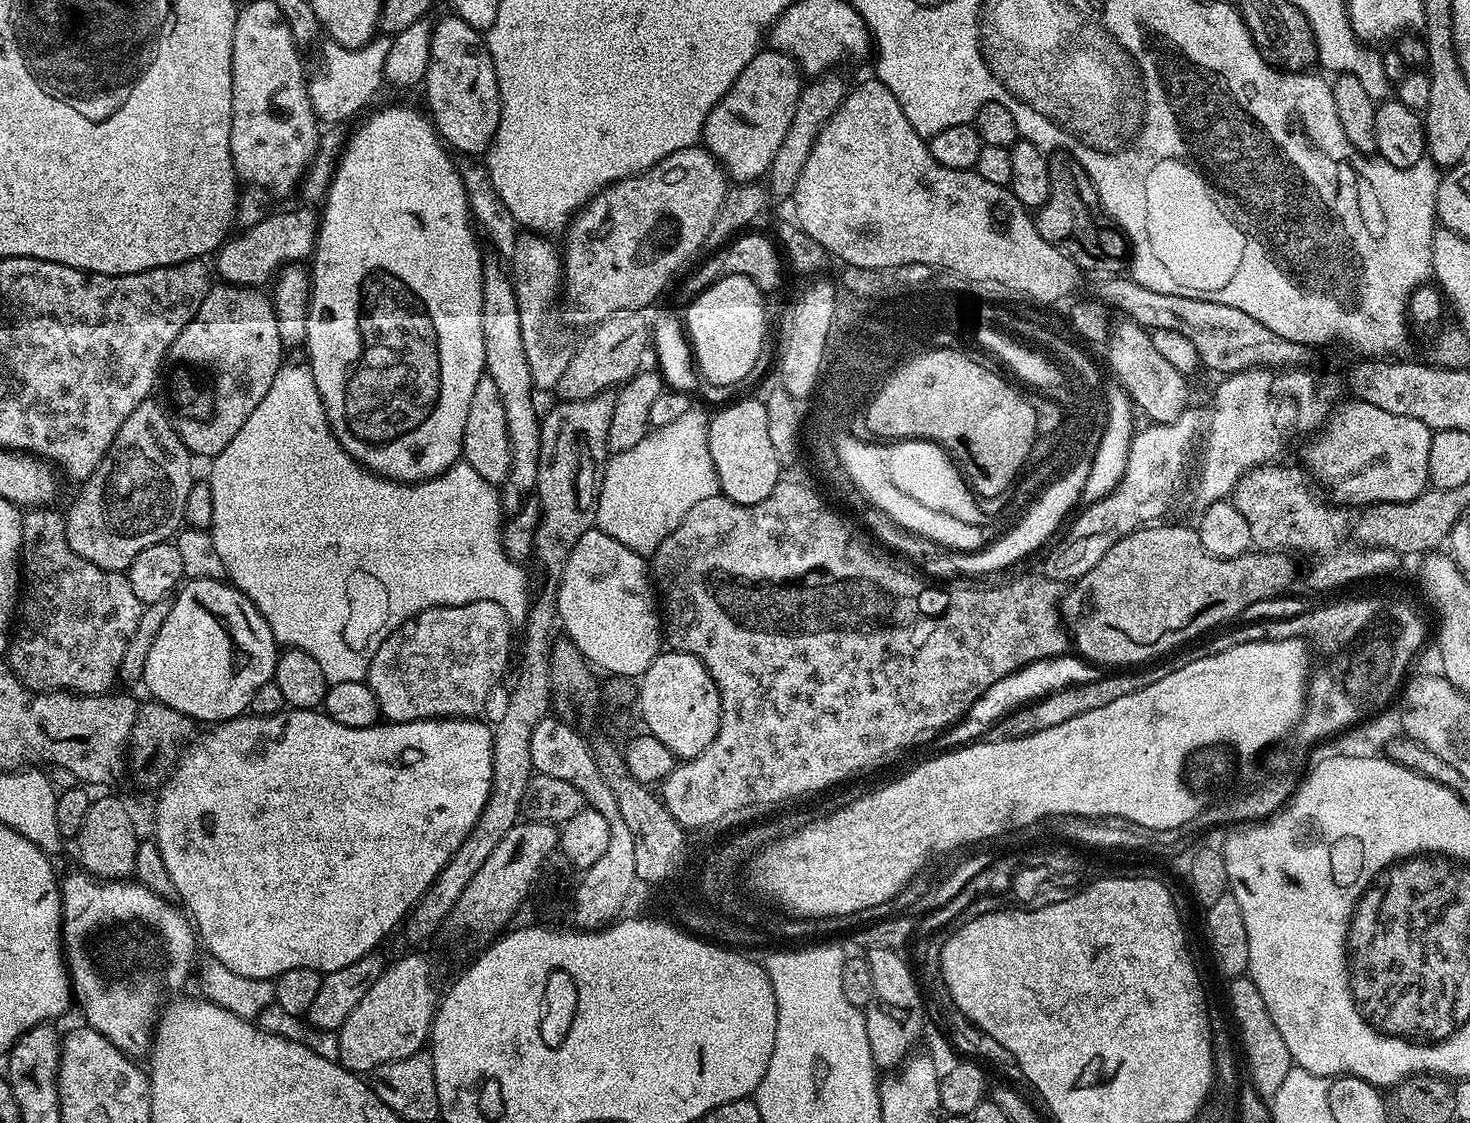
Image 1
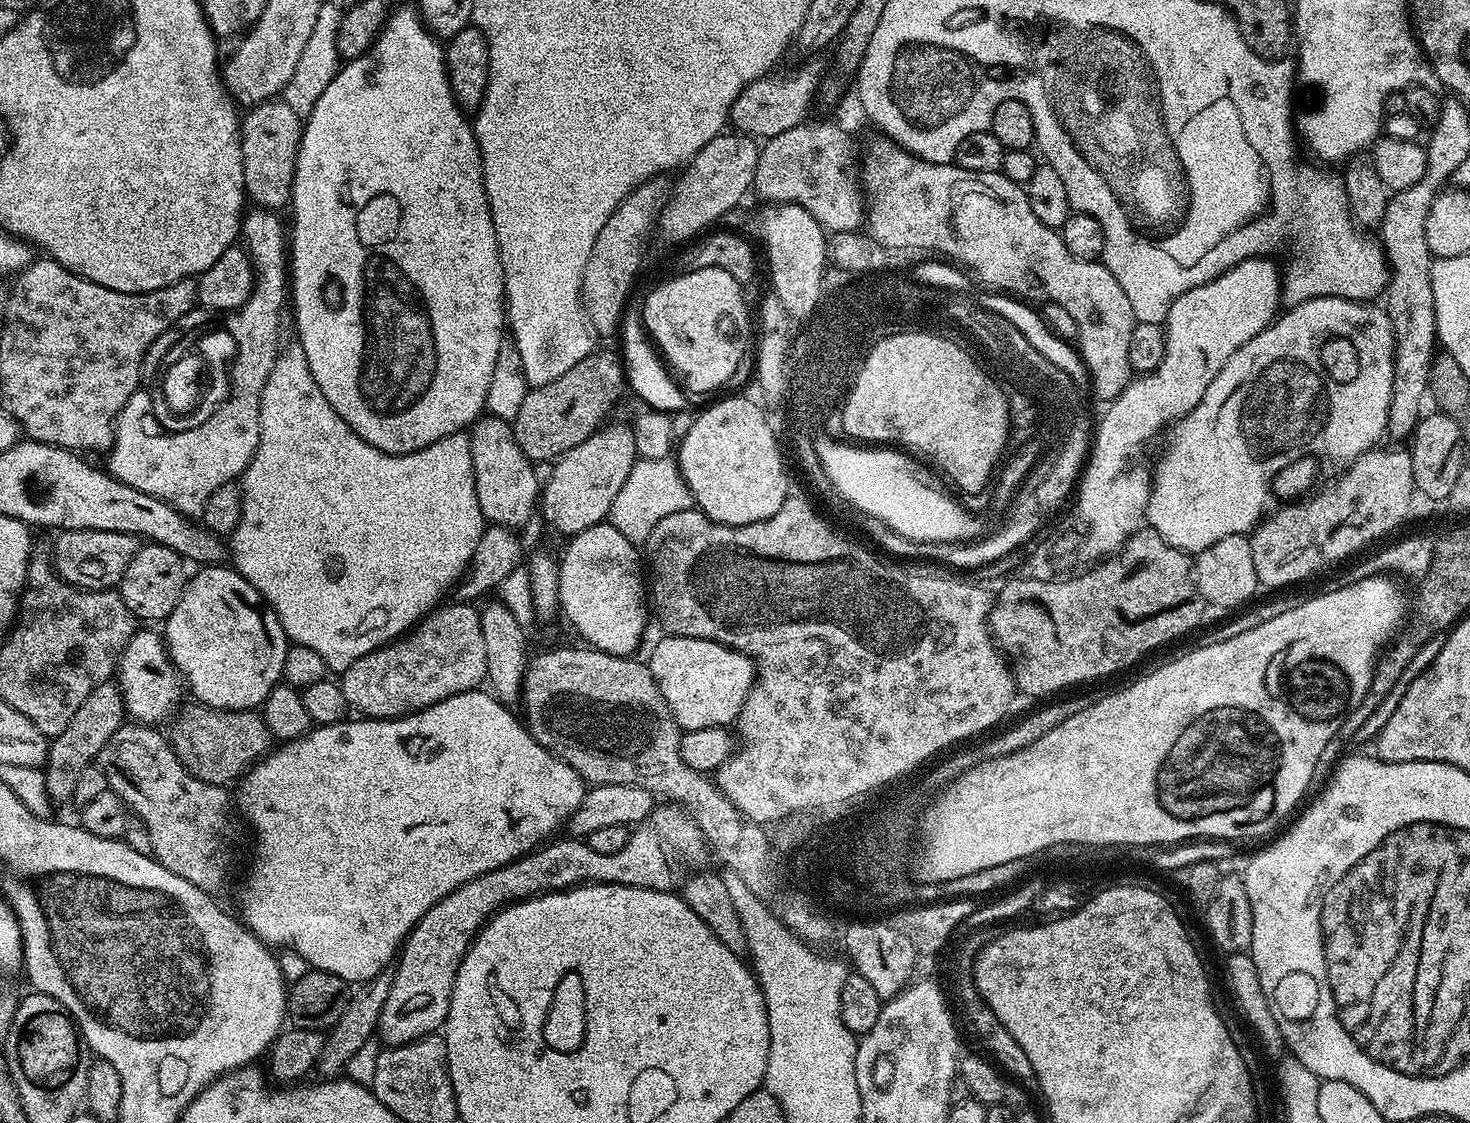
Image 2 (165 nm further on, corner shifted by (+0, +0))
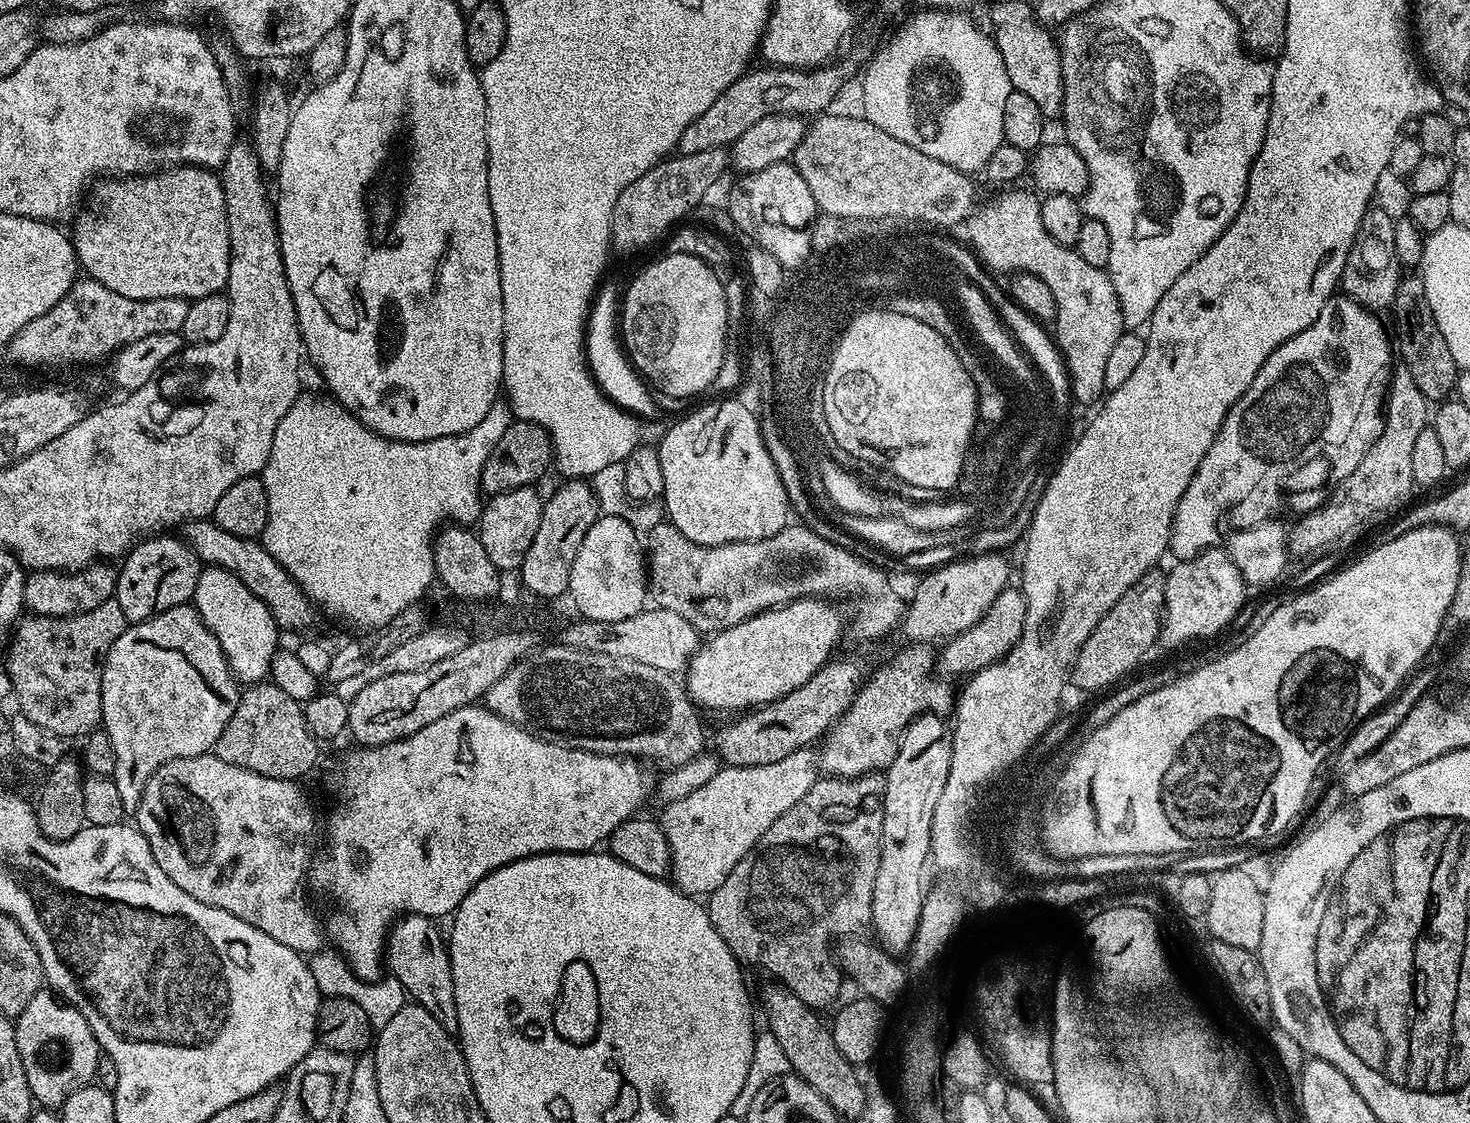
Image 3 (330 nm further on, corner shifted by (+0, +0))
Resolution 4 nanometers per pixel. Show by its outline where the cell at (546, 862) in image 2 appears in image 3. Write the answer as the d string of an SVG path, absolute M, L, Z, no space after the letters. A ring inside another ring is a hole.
M807 747L781 758L779 762L766 762L766 766L721 767L720 772L706 782L706 786L698 786L698 790L686 794L686 798L678 798L678 802L667 805L659 821L670 846L670 876L675 887L693 898L704 898L718 890L718 886L726 882L730 870L734 870L734 866L750 854L762 834L766 834L766 830L770 830L770 826L774 826L774 822L778 822L778 818L782 818L782 814L786 814L786 810L790 810L790 806L794 806L794 802L798 802L810 786L814 786L816 779L818 764L813 749Z

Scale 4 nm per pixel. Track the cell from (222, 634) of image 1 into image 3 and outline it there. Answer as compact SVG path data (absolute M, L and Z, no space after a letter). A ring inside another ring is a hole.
M205 567L198 578L194 607L210 634L218 638L218 646L222 646L237 681L251 686L271 673L272 659L278 651L276 643L282 637L281 629L277 628L272 611L250 594L238 577L221 568Z

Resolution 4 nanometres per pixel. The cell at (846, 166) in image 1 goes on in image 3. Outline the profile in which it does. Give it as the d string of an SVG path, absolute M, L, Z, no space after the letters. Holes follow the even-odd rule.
M1016 190L997 191L1000 192L997 196L990 197L985 204L983 201L973 211L967 225L972 235L972 248L980 255L984 268L993 273L1029 272L1050 286L1056 303L1054 343L1068 374L1071 399L1095 405L1106 392L1106 362L1110 350L1126 330L1114 282L1105 269L1090 266L1090 262L1082 259L1082 254L1054 242L1054 238L1046 234L1040 200L1031 191L1012 191Z

